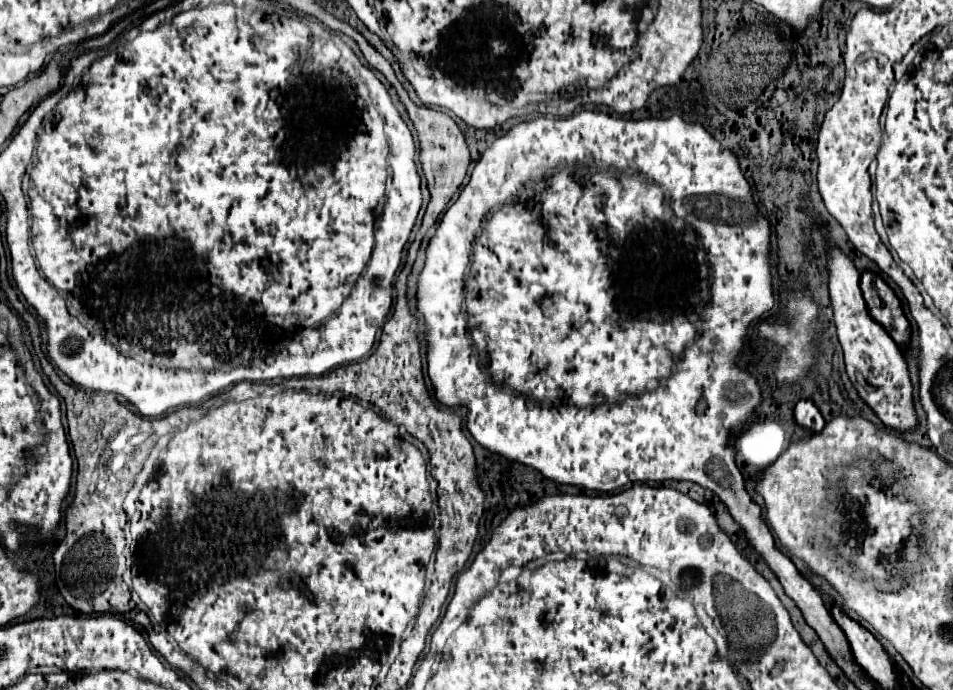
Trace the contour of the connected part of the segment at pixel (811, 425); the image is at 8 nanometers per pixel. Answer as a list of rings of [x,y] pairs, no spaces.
[[[800,400],[798,404],[796,404],[796,408],[794,408],[794,418],[796,418],[796,424],[798,426],[802,426],[802,428],[806,428],[808,432],[812,432],[812,434],[816,434],[816,432],[820,432],[822,428],[824,428],[824,418],[822,418],[822,414],[818,412],[818,408],[810,402],[810,400]]]

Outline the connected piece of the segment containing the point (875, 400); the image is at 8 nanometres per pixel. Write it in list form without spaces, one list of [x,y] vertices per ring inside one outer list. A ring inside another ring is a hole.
[[[836,246],[828,250],[830,262],[830,300],[834,308],[834,322],[838,330],[838,340],[844,350],[846,372],[850,382],[858,390],[860,398],[874,410],[874,414],[882,420],[884,426],[898,430],[898,432],[914,432],[920,424],[916,410],[914,410],[914,390],[908,374],[908,364],[902,352],[896,348],[894,340],[886,334],[886,330],[876,324],[866,308],[860,290],[860,274],[854,268],[852,260],[846,258]]]

